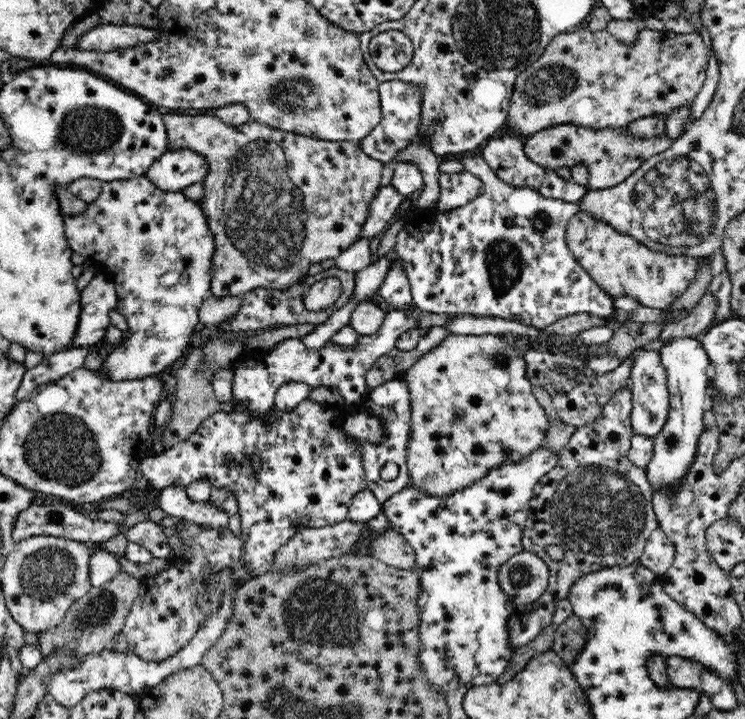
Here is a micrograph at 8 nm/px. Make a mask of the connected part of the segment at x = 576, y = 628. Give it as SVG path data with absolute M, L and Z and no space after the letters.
M574 613L555 626L553 651L570 666L584 650L587 641L587 628Z

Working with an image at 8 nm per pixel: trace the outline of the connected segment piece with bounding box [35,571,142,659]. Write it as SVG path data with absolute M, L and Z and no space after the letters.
M123 571L118 572L113 579L103 586L92 587L80 600L76 600L56 628L37 634L39 642L35 646L42 651L42 659L58 649L70 649L74 653L88 655L110 648L112 638L122 632L126 616L141 591L142 582L142 579Z

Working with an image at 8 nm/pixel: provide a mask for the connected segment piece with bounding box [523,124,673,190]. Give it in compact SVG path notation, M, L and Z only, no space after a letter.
M558 124L544 128L524 140L525 155L544 168L572 168L583 164L589 170L588 188L607 189L626 180L645 160L658 155L672 146L673 140L666 135L651 136L646 139L636 137L626 131L626 127L606 127L593 129L573 124Z

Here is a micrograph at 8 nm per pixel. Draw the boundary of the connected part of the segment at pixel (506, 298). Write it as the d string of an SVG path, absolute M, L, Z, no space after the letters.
M477 154L460 156L465 170L483 182L483 191L472 202L448 212L422 210L405 220L403 230L397 234L396 244L384 256L374 256L366 268L355 273L355 289L348 304L336 310L324 324L316 325L314 332L301 339L310 352L320 351L338 330L349 326L352 312L359 303L376 298L380 284L390 262L397 260L408 277L412 291L413 306L433 314L475 315L496 317L544 330L554 322L569 315L587 313L610 318L615 306L613 300L596 284L595 280L580 266L567 247L566 229L571 216L578 211L578 202L544 198L536 189L520 188L500 180L494 169Z

